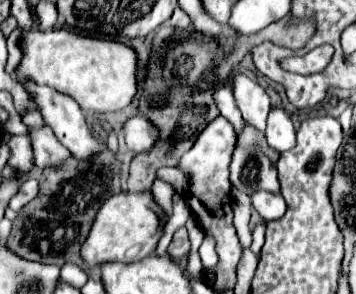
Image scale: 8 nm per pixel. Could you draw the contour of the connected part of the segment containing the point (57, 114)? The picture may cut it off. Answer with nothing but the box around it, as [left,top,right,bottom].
[24,83,102,159]

